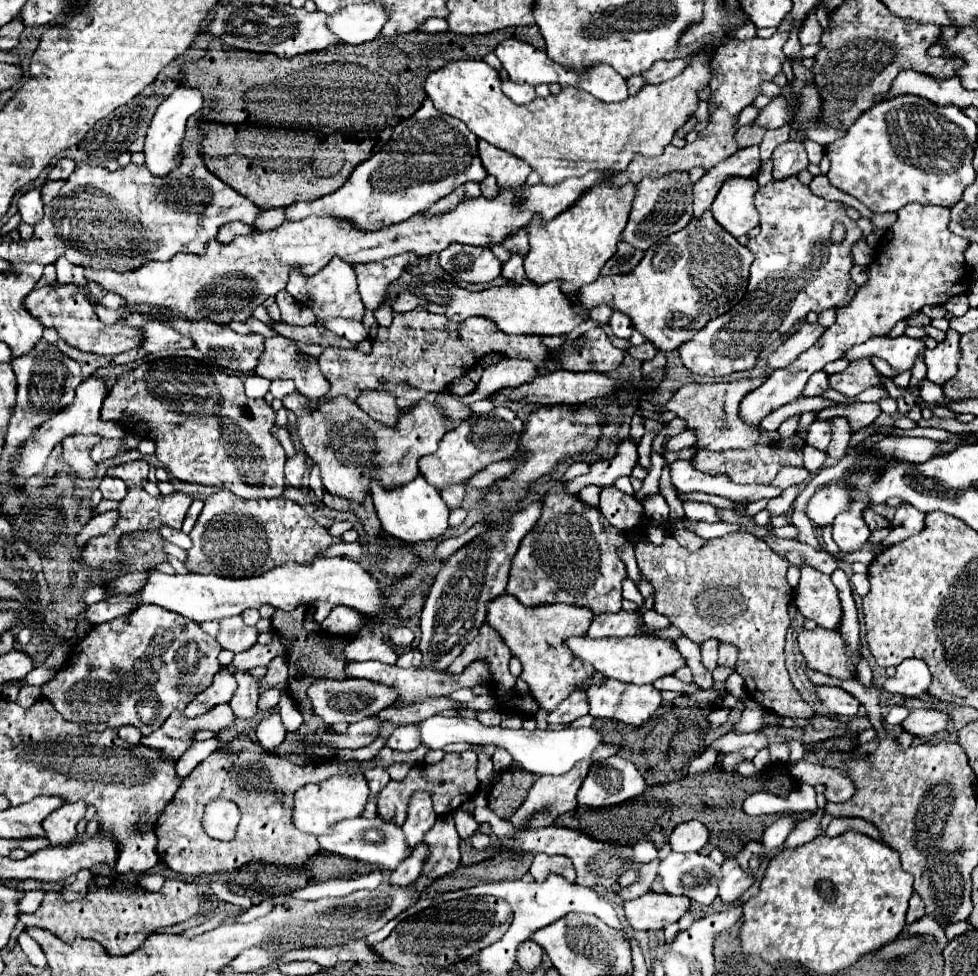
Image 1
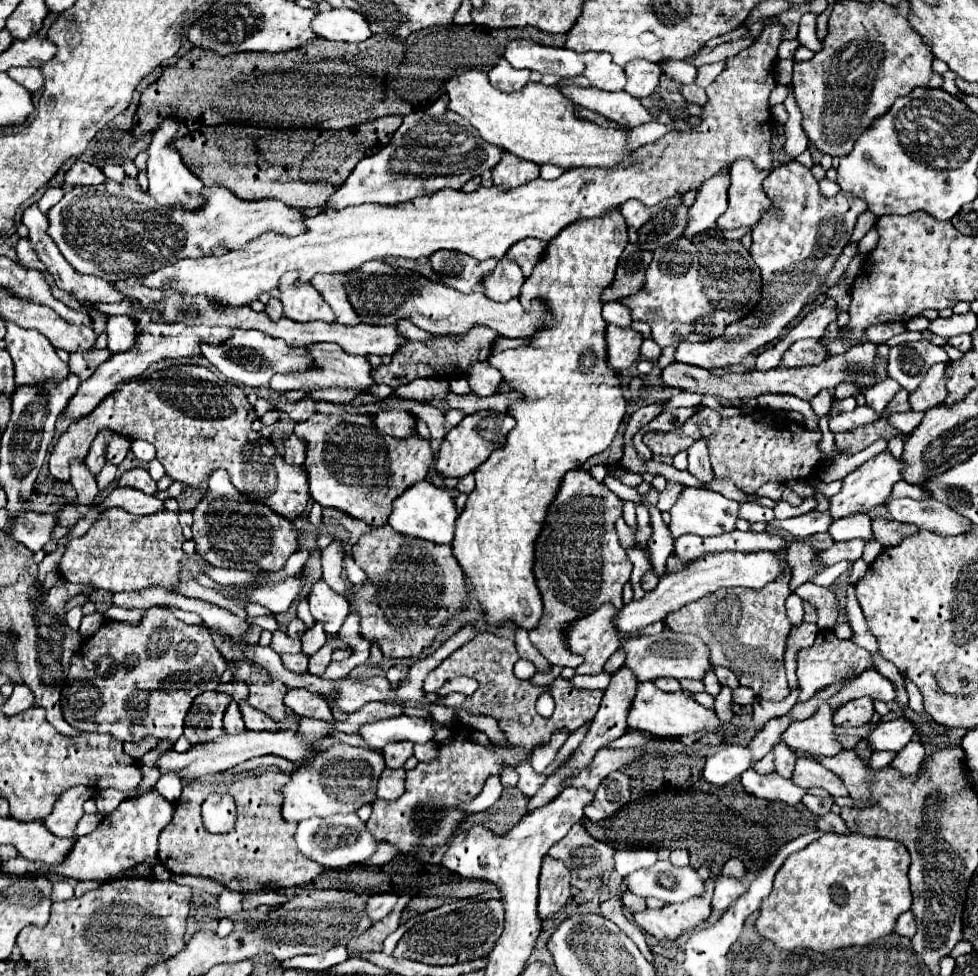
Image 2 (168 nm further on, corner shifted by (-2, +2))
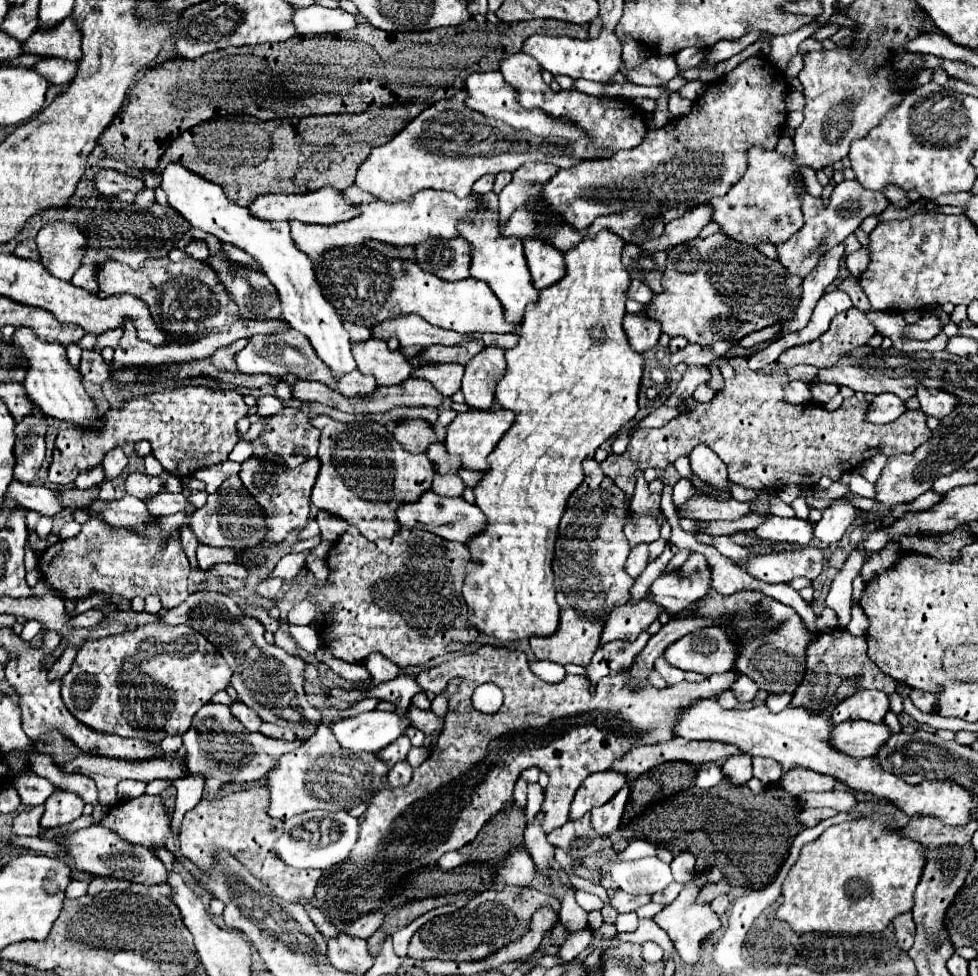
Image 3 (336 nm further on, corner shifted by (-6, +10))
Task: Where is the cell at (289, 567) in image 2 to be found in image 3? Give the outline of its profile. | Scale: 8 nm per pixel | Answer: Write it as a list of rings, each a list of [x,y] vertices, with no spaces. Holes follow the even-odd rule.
[[[265,579],[259,583],[257,587],[257,597],[267,597],[267,599],[273,599],[277,595],[277,591],[281,589],[281,579]]]

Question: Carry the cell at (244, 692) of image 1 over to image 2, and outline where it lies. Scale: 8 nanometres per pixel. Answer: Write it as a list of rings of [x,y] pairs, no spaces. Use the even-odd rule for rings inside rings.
[[[247,699],[239,701],[239,709],[243,713],[243,721],[247,729],[255,729],[255,731],[277,731],[277,725],[271,717],[267,717],[267,713],[259,713],[259,709],[251,709],[247,705]]]

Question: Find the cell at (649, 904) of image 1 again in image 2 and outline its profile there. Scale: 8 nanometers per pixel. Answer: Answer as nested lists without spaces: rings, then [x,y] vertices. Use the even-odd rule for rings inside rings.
[[[707,881],[707,893],[703,897],[689,899],[685,903],[665,905],[661,909],[645,909],[633,913],[633,921],[649,935],[659,941],[673,941],[681,933],[701,925],[711,913],[711,893],[713,883]]]

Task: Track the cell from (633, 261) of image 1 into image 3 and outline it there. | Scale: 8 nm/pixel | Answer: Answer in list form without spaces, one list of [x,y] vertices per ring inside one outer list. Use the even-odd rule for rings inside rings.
[[[625,245],[623,249],[623,265],[629,271],[631,279],[643,281],[649,285],[655,293],[663,291],[661,277],[667,263],[667,251],[645,251],[635,245]]]

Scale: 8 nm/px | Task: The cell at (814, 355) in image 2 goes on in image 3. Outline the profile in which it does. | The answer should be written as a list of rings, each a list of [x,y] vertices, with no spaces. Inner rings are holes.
[[[733,357],[729,360],[729,364],[736,371],[735,377],[726,380],[725,387],[721,391],[717,391],[709,403],[695,405],[689,413],[677,415],[661,429],[651,429],[651,431],[637,429],[633,433],[625,453],[609,455],[601,463],[603,473],[607,477],[611,477],[615,481],[615,485],[627,497],[631,497],[631,493],[635,491],[635,469],[639,469],[639,471],[645,471],[647,467],[665,469],[677,457],[691,455],[691,449],[695,449],[699,443],[705,443],[713,453],[719,455],[719,459],[727,465],[727,473],[729,473],[731,483],[759,491],[759,489],[781,489],[791,483],[801,485],[801,487],[809,487],[811,479],[813,479],[813,485],[817,485],[817,481],[823,475],[827,475],[831,481],[837,481],[841,475],[851,473],[861,461],[867,461],[877,453],[883,453],[887,457],[897,455],[897,453],[913,453],[919,445],[927,443],[931,437],[931,431],[925,425],[927,415],[921,409],[917,409],[917,411],[909,409],[893,423],[875,425],[875,423],[867,421],[869,401],[859,401],[857,397],[845,399],[839,409],[834,411],[827,411],[825,407],[821,407],[813,401],[801,403],[801,405],[787,403],[783,397],[783,385],[787,381],[809,383],[817,375],[817,371],[811,365],[797,365],[797,367],[783,371],[783,373],[781,371],[777,373],[775,363],[771,363],[765,371],[751,371],[748,366],[748,357]]]

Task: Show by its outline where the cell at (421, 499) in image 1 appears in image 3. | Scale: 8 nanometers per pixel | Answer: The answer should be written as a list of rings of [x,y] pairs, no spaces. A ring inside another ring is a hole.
[[[427,491],[417,503],[403,505],[397,511],[397,519],[405,529],[429,531],[437,537],[443,537],[447,541],[459,541],[459,543],[467,543],[469,537],[475,537],[475,533],[481,533],[487,525],[487,517],[475,505],[467,503],[463,497],[439,497],[433,491]]]

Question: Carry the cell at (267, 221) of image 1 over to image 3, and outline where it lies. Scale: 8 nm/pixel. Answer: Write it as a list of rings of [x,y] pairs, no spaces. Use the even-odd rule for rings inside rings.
[[[355,184],[351,185],[351,187],[348,187],[345,189],[345,192],[343,193],[345,198],[356,202],[356,203],[371,203],[373,201],[377,201],[377,197],[374,195],[365,192],[361,190],[359,187],[357,187]]]

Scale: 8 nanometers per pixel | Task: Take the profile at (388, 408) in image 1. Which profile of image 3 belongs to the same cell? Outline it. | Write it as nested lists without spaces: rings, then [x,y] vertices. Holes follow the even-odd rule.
[[[411,419],[411,421],[399,423],[393,431],[393,437],[411,453],[423,453],[429,449],[431,443],[443,441],[437,437],[433,427],[421,419]]]

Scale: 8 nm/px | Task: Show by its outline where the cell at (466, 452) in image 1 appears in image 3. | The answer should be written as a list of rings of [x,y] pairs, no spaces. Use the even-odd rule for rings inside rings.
[[[497,409],[497,411],[465,411],[459,413],[453,423],[447,427],[447,437],[445,437],[445,447],[451,455],[459,455],[463,459],[463,467],[465,469],[481,469],[487,471],[489,463],[487,463],[487,455],[495,449],[495,445],[501,441],[501,437],[509,431],[509,427],[513,425],[513,411],[507,409]]]

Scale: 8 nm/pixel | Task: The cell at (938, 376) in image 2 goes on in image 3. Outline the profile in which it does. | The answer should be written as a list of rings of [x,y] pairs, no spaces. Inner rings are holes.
[[[925,387],[917,389],[917,399],[921,401],[921,409],[929,417],[937,417],[937,419],[945,419],[957,405],[953,395],[937,389],[925,389]]]

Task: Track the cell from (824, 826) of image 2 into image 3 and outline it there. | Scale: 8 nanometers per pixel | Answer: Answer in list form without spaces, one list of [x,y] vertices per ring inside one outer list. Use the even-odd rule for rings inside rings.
[[[801,809],[799,811],[799,823],[805,827],[811,827],[811,825],[817,825],[819,821],[823,821],[827,817],[833,817],[833,815],[837,815],[835,809]]]

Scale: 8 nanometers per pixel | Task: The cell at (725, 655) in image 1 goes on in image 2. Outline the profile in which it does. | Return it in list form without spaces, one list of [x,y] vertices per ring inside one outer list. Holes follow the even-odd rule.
[[[715,667],[715,675],[717,675],[717,679],[719,679],[721,685],[729,685],[731,689],[739,687],[739,681],[737,681],[737,677],[735,677],[735,673],[731,669],[727,669],[727,667]]]

